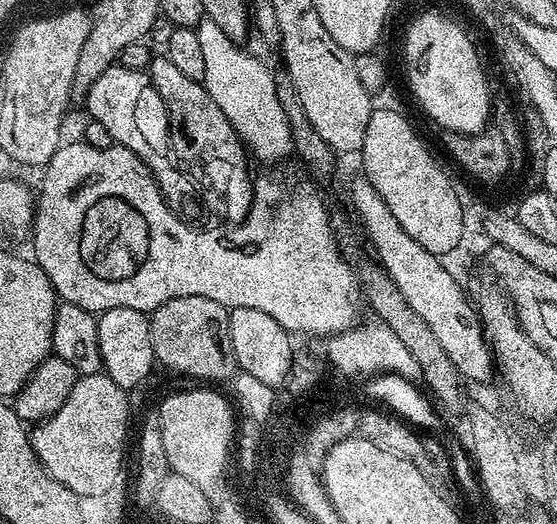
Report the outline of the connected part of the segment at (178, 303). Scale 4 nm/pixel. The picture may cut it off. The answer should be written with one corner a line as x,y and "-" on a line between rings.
182,295
153,309
149,318
150,343
157,362
176,373
197,377
200,383
232,379
238,372
234,347
230,343
229,310
202,295

